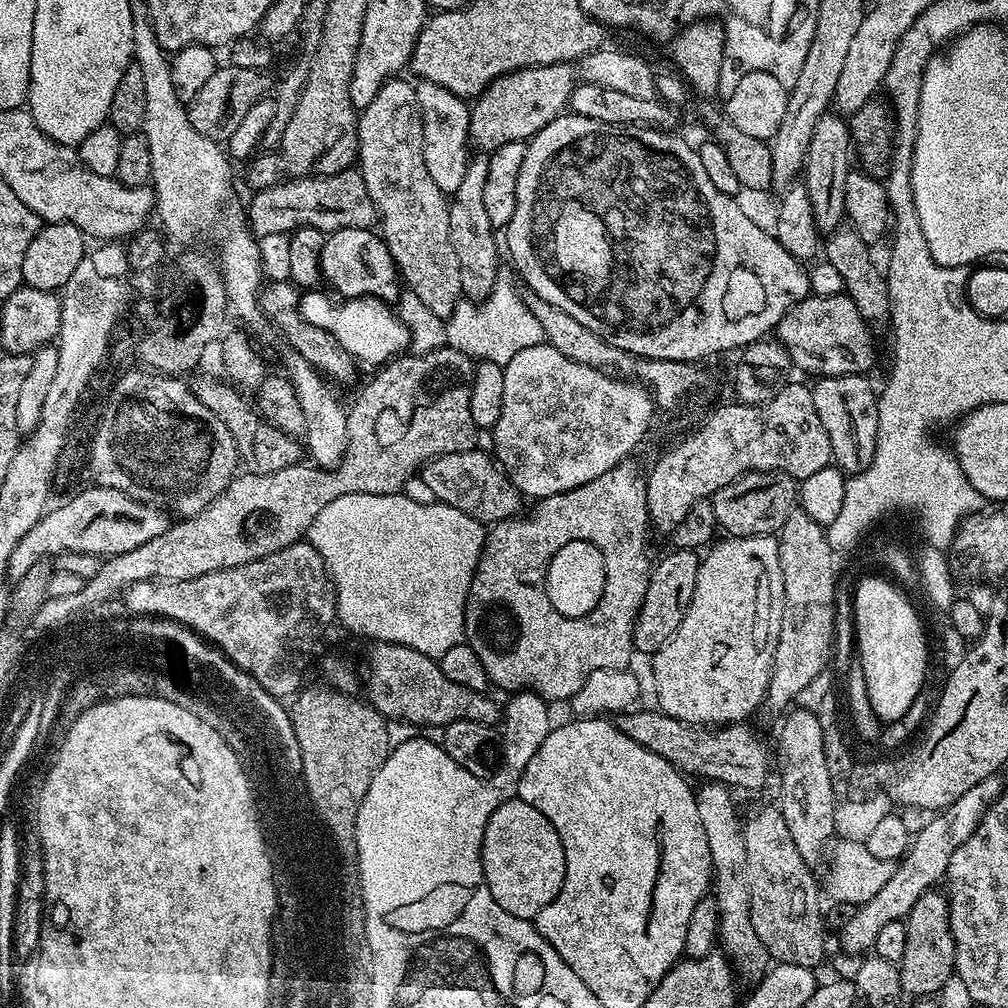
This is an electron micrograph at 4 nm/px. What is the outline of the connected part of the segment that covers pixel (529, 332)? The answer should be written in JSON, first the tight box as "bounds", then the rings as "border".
{"bounds":[444,278,545,365],"border":[[[503,278],[497,279],[492,291],[479,302],[457,304],[456,309],[452,311],[452,315],[447,317],[444,329],[448,339],[447,347],[465,352],[476,362],[489,360],[495,364],[506,365],[510,362],[510,358],[514,358],[514,354],[518,354],[518,350],[526,350],[535,344],[545,343],[542,326],[538,326],[538,320],[534,318],[534,314],[530,314],[530,310],[524,305],[524,296],[521,293],[516,293],[515,286],[510,281],[503,280]]]}

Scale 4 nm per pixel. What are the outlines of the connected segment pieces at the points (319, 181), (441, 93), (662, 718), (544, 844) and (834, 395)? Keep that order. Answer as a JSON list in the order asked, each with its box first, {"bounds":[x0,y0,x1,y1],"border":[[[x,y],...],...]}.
[{"bounds":[246,167,377,236],"border":[[[355,167],[326,176],[288,178],[269,188],[259,189],[246,204],[246,219],[253,236],[291,233],[303,226],[331,234],[351,228],[371,229],[377,223],[376,207],[366,190],[366,182]]]},{"bounds":[415,80,472,194],"border":[[[420,80],[415,85],[415,90],[422,118],[422,158],[426,162],[426,171],[429,172],[430,178],[434,178],[434,186],[438,186],[438,190],[445,194],[454,193],[462,183],[470,159],[468,127],[472,113],[469,105],[465,97],[455,96],[450,90],[428,80]]]},{"bounds":[618,708,770,789],"border":[[[644,708],[641,712],[636,712],[637,710],[628,710],[623,713],[619,717],[618,720],[618,727],[621,732],[625,732],[625,734],[632,739],[634,742],[638,742],[640,745],[643,746],[646,750],[650,750],[654,754],[658,754],[662,758],[666,758],[674,765],[676,768],[679,768],[681,772],[685,774],[691,774],[691,772],[697,772],[698,775],[704,776],[700,777],[703,778],[705,781],[708,782],[715,782],[718,784],[723,784],[725,786],[731,786],[733,789],[736,788],[760,788],[764,784],[764,779],[768,776],[768,752],[770,756],[770,748],[764,745],[764,740],[762,737],[759,736],[758,733],[755,732],[754,729],[751,728],[751,723],[748,722],[737,722],[734,724],[725,724],[723,726],[697,726],[695,724],[688,724],[685,720],[675,720],[672,716],[667,716],[665,712],[659,710],[653,710],[651,712],[650,709]]]},{"bounds":[480,800,566,920],"border":[[[507,800],[491,812],[480,847],[487,889],[502,910],[523,920],[532,920],[556,897],[565,881],[566,860],[561,838],[540,810],[525,800]]]},{"bounds":[811,375,878,474],"border":[[[867,375],[858,376],[822,376],[811,385],[814,398],[814,410],[818,410],[818,418],[822,422],[822,430],[830,438],[832,459],[835,467],[845,474],[855,474],[862,467],[860,460],[860,444],[856,441],[856,432],[869,427],[874,416],[873,401],[877,399],[878,392],[868,381]]]}]

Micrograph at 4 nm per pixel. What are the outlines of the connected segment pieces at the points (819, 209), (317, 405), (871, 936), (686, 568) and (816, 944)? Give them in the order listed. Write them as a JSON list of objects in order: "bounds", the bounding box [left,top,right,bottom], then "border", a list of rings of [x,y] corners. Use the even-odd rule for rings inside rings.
[{"bounds":[802,111,850,234],"border":[[[824,111],[814,125],[814,138],[810,138],[802,173],[802,183],[810,194],[810,202],[814,210],[814,222],[821,233],[831,234],[845,221],[846,178],[850,171],[848,160],[850,164],[848,121],[835,111]]]},{"bounds":[284,350,348,469],"border":[[[293,350],[286,351],[284,356],[284,364],[287,375],[290,377],[294,390],[298,394],[298,402],[302,406],[302,414],[306,418],[306,426],[303,430],[303,435],[308,436],[308,448],[306,444],[306,452],[310,455],[311,463],[318,468],[334,469],[340,467],[340,459],[344,457],[344,451],[348,445],[348,413],[345,405],[340,405],[336,401],[336,396],[331,392],[329,381],[317,369],[312,367],[312,364],[302,356],[302,354]]]},{"bounds":[838,774,1002,954],"border":[[[993,774],[986,777],[982,782],[970,786],[966,794],[962,794],[947,808],[941,808],[935,813],[933,820],[928,820],[920,828],[920,833],[911,837],[908,850],[902,859],[896,864],[894,874],[870,902],[859,905],[857,913],[850,917],[844,928],[838,932],[840,944],[845,953],[864,954],[875,945],[878,938],[878,930],[895,920],[904,920],[910,914],[914,902],[922,898],[926,891],[935,889],[936,884],[945,879],[948,874],[950,858],[954,850],[966,842],[978,826],[980,819],[984,817],[984,812],[990,804],[1000,794],[1002,781],[999,775]],[[868,948],[868,949],[867,949]]]},{"bounds":[632,550,701,653],"border":[[[672,550],[669,556],[662,557],[657,564],[655,561],[644,600],[640,603],[640,612],[636,616],[636,625],[632,628],[632,646],[637,653],[655,652],[678,630],[682,618],[688,613],[692,595],[696,593],[696,575],[701,563],[701,557],[692,550]]]},{"bounds":[742,807,826,969],"border":[[[779,807],[760,808],[748,821],[743,821],[742,831],[746,846],[746,882],[750,886],[750,922],[754,922],[758,942],[766,946],[769,957],[775,963],[819,969],[824,960],[826,936],[822,903],[816,893],[813,869],[804,861],[802,854],[798,854],[798,846],[794,846],[794,838],[790,838],[790,830],[786,826],[786,818],[782,818]]]}]

